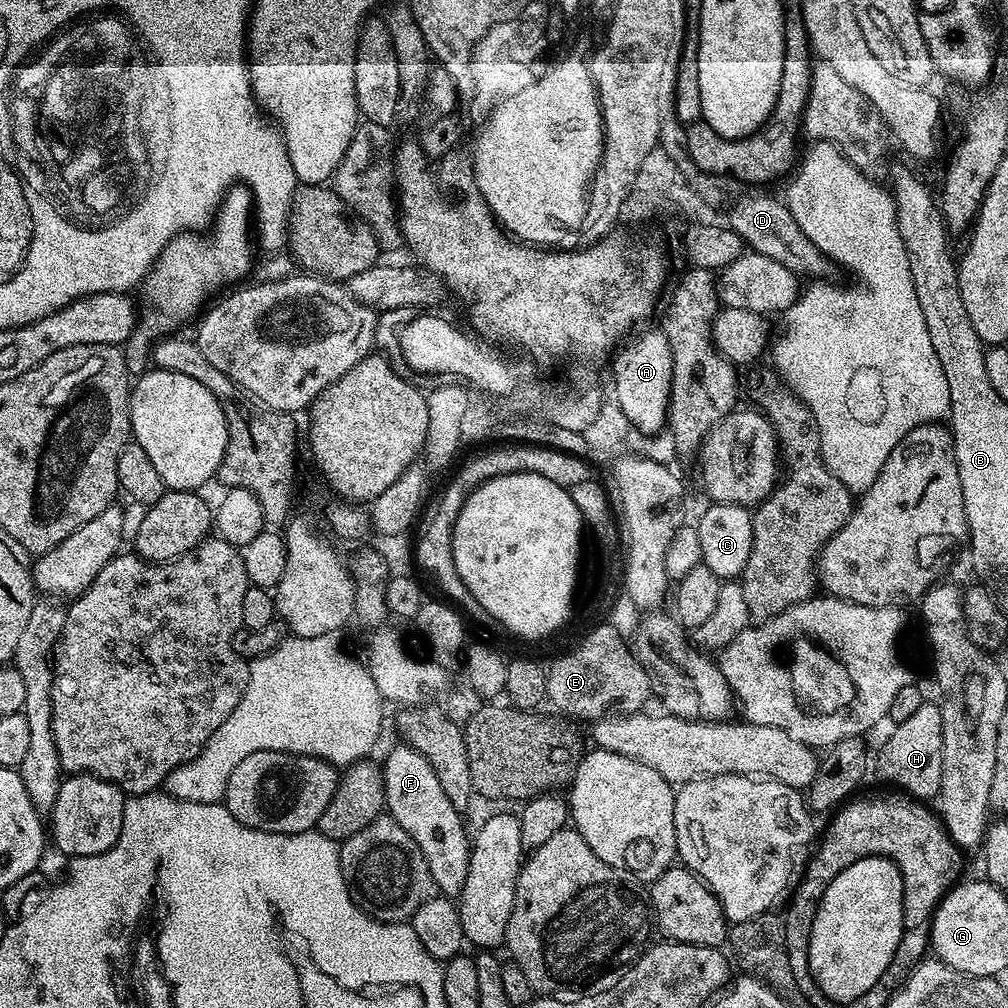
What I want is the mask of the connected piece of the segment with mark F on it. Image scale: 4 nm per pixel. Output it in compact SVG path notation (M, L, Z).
M397 744L397 748L390 749L388 757L382 760L387 815L418 842L422 858L426 858L426 866L430 866L437 893L449 898L459 897L466 886L472 853L470 832L464 829L461 809L446 798L446 790L442 790L442 782L438 782L438 774L434 774L431 762L409 744Z

